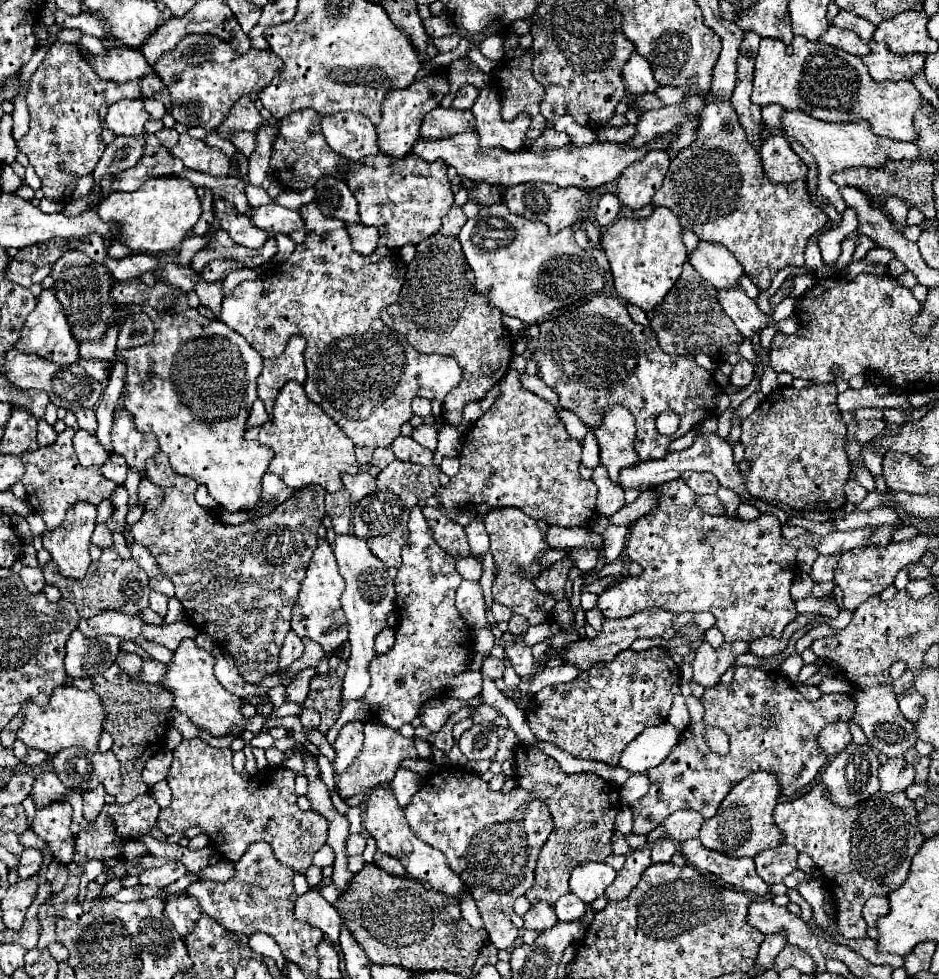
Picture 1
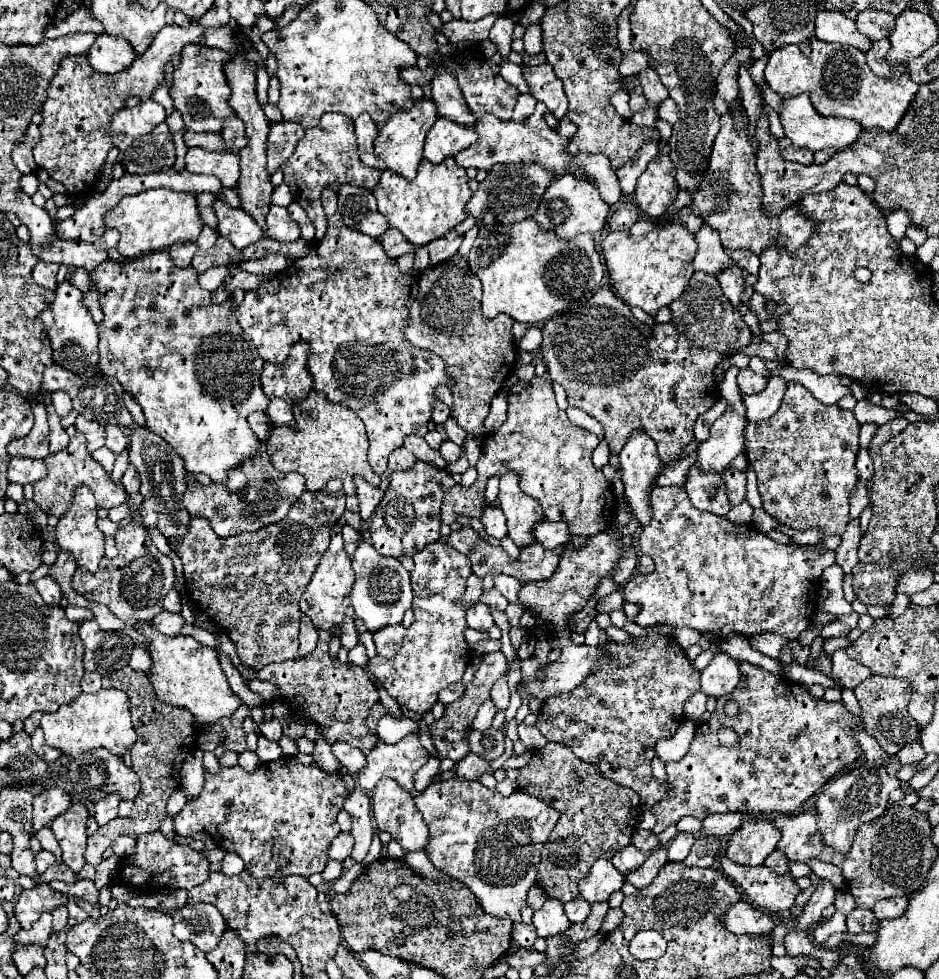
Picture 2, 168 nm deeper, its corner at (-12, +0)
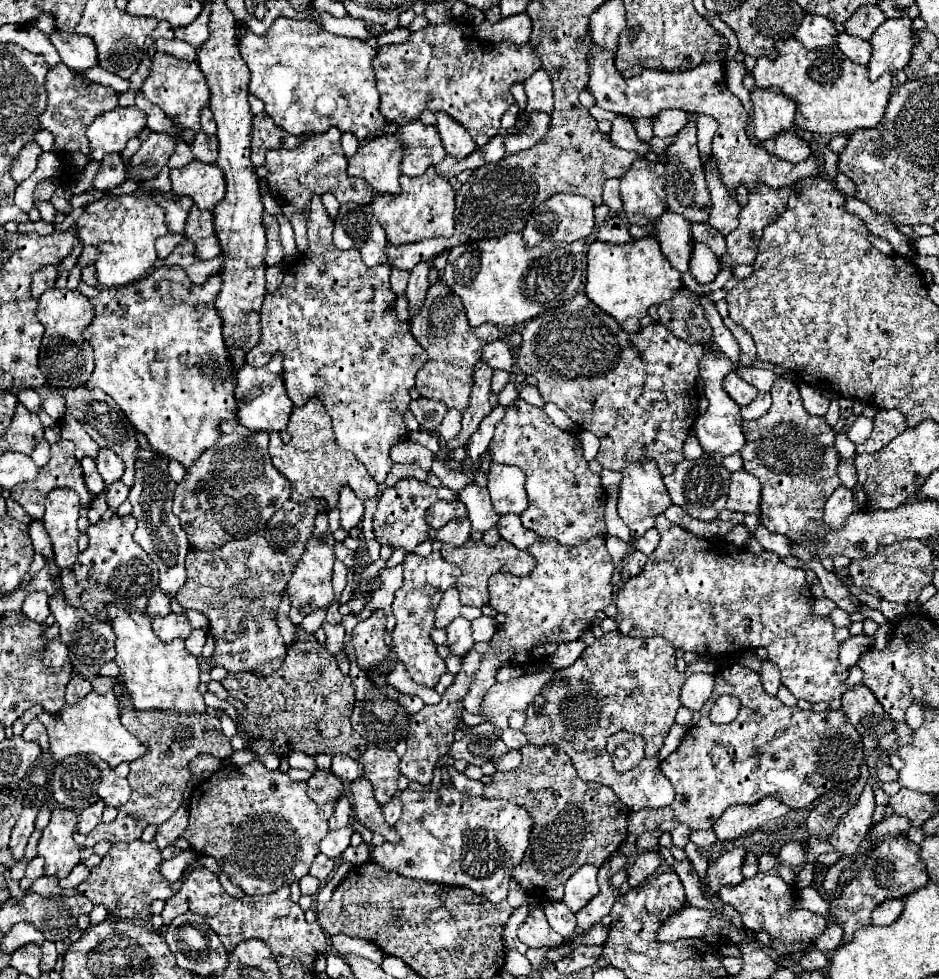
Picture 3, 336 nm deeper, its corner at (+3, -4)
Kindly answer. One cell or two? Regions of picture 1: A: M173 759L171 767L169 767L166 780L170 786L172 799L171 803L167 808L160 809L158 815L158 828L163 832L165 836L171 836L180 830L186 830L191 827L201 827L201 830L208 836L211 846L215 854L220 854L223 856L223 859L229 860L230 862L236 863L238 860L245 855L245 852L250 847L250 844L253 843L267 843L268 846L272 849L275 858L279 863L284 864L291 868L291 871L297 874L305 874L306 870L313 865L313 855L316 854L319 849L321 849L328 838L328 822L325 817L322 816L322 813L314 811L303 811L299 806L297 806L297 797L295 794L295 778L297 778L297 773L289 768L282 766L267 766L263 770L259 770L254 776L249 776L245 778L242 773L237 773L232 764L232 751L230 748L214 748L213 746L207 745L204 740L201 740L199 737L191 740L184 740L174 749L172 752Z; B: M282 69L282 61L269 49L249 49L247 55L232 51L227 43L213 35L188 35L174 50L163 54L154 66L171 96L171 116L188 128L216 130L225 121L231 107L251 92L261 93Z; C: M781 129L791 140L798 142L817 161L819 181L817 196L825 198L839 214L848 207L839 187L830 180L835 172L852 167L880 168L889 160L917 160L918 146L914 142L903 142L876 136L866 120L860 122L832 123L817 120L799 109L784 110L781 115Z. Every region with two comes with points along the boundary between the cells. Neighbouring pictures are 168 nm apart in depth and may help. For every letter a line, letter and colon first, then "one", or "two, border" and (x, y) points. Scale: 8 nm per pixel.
A: one
B: one
C: one

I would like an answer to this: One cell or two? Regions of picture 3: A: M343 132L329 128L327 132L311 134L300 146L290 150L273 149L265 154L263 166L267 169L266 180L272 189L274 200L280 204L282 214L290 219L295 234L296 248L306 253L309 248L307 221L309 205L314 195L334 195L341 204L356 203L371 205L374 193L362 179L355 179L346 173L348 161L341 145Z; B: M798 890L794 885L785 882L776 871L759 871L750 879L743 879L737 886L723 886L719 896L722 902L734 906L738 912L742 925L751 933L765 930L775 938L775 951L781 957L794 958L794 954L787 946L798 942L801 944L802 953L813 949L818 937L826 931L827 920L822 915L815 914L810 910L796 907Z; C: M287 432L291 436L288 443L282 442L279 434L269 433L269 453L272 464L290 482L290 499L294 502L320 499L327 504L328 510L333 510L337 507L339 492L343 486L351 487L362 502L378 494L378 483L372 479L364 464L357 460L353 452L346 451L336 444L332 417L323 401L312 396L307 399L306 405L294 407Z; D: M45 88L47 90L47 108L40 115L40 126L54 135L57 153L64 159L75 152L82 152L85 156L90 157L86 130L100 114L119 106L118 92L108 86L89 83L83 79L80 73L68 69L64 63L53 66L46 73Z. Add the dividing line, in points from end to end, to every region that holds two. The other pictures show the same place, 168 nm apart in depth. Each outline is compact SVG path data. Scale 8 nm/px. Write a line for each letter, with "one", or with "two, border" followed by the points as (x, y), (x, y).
A: one
B: one
C: one
D: one

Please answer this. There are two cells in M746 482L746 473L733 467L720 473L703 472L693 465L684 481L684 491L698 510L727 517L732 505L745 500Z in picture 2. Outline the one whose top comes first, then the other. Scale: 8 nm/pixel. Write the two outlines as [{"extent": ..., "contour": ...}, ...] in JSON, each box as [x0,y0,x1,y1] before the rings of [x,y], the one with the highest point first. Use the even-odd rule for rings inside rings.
[{"extent":[684,465,732,517],"contour":[[[698,465],[691,466],[684,481],[684,491],[698,510],[727,517],[732,508],[722,484],[722,473],[703,472]]]},{"extent":[722,467,746,505],"contour":[[[727,467],[722,471],[722,484],[729,503],[736,505],[745,500],[746,482],[746,473],[741,472],[739,469]]]}]

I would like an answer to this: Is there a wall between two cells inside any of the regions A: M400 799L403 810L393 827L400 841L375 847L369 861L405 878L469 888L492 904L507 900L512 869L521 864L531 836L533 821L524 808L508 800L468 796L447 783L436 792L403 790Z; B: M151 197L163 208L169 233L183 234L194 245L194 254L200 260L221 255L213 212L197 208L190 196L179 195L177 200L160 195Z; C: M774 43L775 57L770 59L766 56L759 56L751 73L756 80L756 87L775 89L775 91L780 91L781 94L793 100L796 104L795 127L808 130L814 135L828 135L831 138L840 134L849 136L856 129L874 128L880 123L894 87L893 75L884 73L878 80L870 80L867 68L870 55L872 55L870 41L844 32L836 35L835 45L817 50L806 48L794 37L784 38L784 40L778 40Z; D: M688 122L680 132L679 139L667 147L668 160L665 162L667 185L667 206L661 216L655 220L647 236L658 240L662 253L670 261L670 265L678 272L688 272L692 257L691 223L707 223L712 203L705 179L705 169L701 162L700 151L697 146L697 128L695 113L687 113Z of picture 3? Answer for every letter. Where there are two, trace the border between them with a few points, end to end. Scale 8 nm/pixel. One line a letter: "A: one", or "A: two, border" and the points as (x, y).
A: one
B: two, border (193, 205), (188, 210), (183, 233)
C: two, border (835, 45), (854, 62), (866, 66)
D: two, border (668, 209), (681, 214), (690, 223)

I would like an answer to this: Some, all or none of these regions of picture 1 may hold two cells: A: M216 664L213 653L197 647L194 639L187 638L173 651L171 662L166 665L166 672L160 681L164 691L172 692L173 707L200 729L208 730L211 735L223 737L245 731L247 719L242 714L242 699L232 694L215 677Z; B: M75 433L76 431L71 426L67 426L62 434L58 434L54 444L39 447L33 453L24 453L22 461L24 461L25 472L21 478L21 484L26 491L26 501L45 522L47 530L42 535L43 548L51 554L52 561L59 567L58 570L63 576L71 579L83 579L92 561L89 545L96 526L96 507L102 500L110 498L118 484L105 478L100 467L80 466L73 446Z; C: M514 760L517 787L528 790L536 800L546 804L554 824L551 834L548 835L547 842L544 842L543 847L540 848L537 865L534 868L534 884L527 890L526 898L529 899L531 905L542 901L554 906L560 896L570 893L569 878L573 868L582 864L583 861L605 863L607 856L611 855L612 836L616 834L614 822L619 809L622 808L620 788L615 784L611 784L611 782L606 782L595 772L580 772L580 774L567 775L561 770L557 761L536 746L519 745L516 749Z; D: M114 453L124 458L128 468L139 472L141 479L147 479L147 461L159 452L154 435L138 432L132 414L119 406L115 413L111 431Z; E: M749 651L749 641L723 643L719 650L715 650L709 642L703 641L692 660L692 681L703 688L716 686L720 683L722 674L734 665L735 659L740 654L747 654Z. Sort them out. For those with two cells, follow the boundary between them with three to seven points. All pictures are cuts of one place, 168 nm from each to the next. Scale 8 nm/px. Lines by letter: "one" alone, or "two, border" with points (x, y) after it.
A: one
B: two, border (96, 506), (93, 503), (78, 499), (66, 510), (60, 523), (47, 529)
C: one
D: one
E: one

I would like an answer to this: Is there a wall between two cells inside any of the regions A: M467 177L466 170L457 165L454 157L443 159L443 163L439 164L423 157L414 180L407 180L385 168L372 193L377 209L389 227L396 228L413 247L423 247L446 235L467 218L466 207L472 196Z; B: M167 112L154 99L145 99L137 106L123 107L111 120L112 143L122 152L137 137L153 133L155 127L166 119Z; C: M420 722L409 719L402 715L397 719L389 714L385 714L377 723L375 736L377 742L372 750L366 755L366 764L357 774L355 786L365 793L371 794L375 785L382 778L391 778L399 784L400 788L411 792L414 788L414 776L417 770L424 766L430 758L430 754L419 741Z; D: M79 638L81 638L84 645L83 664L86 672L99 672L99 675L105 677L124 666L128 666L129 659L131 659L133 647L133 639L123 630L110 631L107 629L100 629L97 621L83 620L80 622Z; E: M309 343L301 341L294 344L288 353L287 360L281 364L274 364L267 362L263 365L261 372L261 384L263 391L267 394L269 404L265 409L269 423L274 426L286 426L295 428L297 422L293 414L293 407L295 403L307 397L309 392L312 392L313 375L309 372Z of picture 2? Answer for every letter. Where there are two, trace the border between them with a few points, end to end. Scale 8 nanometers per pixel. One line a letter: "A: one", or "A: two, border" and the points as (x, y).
A: one
B: one
C: two, border (416, 733), (407, 733), (393, 743), (377, 739)
D: one
E: one

